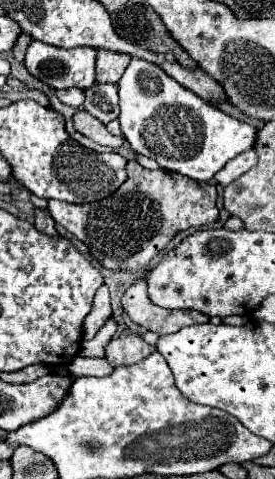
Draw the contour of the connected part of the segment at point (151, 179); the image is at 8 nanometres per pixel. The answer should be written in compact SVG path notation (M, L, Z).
M137 161L127 163L127 181L103 201L87 205L71 205L65 201L49 201L49 213L55 223L63 225L79 241L83 241L91 255L109 269L141 271L177 231L189 227L203 227L217 221L217 191L215 185L199 183L179 173L163 169L149 171Z

